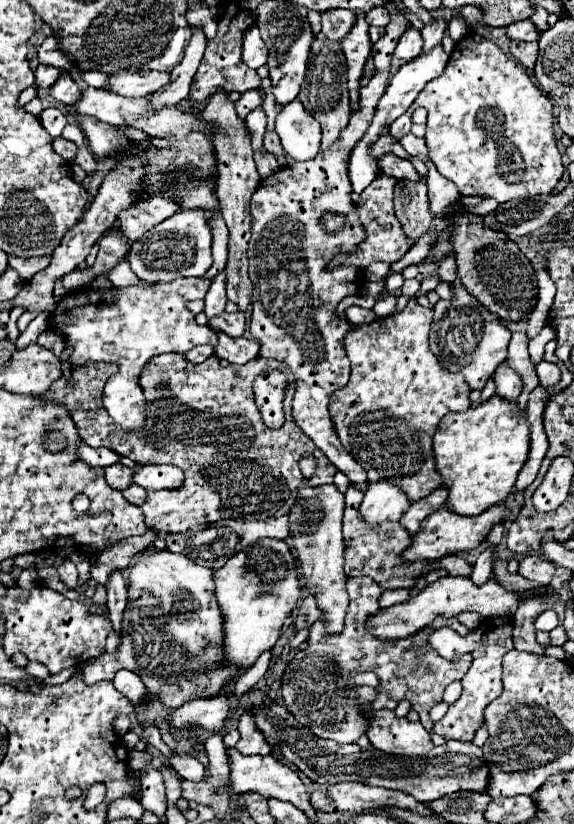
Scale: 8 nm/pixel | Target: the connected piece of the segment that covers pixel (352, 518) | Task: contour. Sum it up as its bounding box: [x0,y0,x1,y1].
[344,484,426,590]

